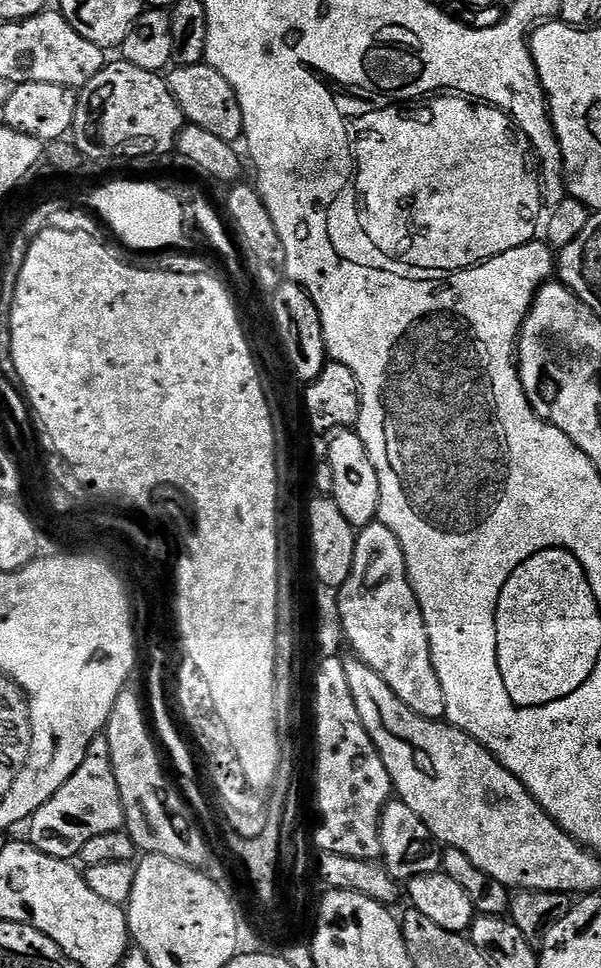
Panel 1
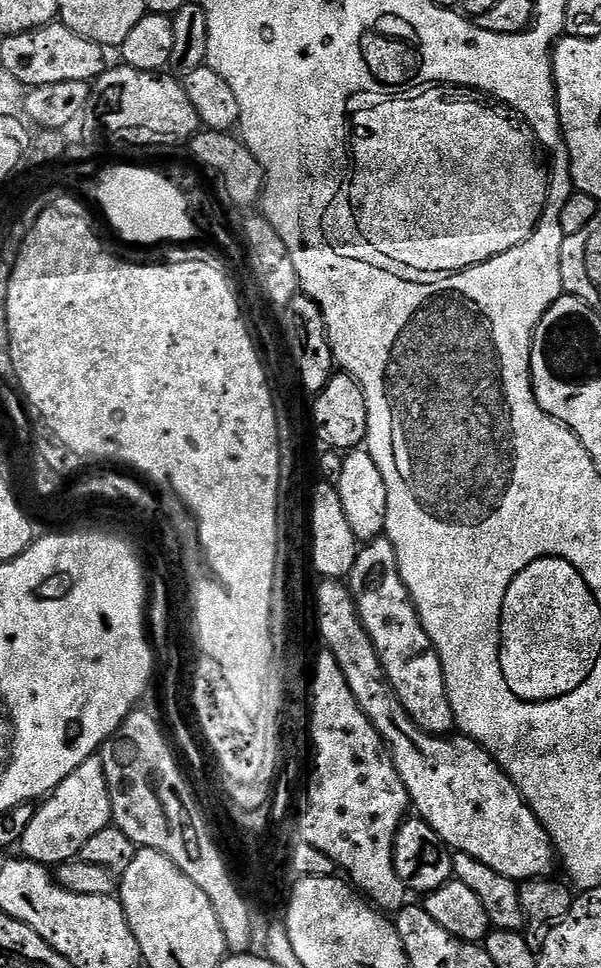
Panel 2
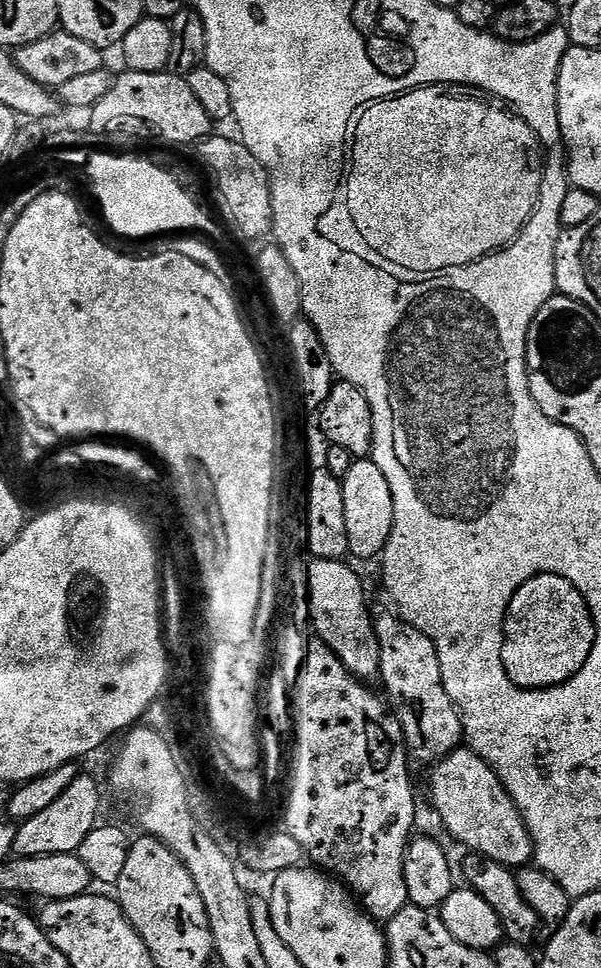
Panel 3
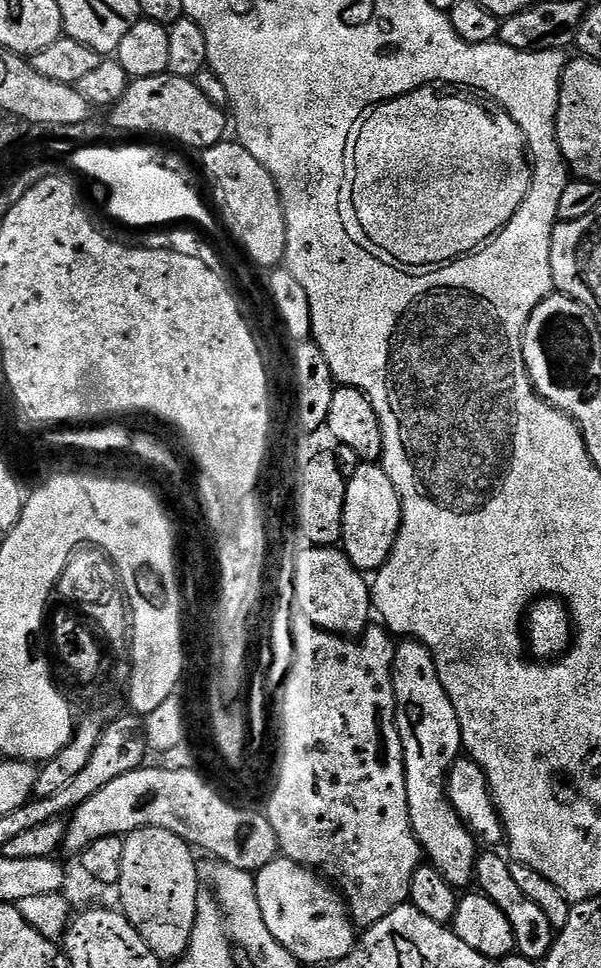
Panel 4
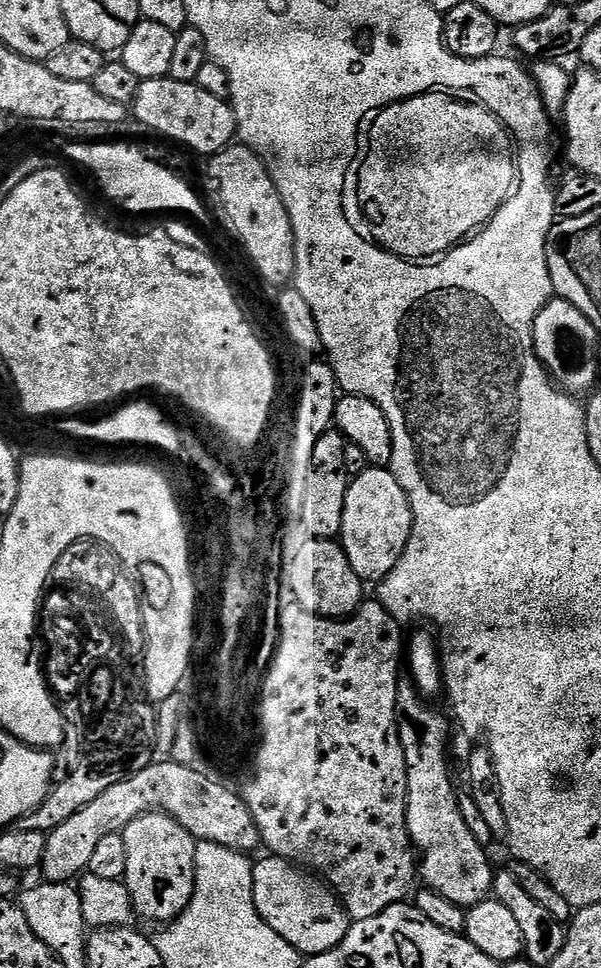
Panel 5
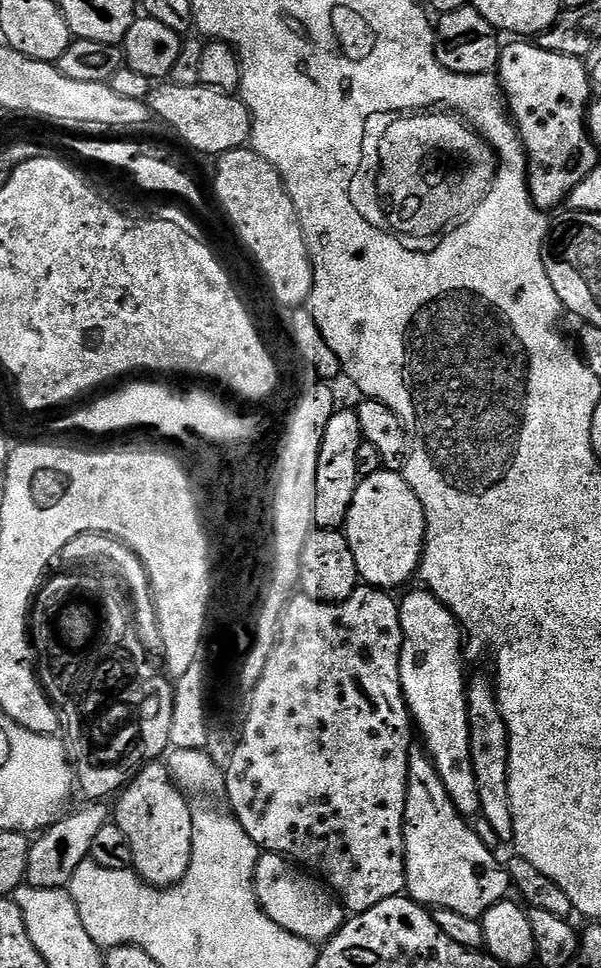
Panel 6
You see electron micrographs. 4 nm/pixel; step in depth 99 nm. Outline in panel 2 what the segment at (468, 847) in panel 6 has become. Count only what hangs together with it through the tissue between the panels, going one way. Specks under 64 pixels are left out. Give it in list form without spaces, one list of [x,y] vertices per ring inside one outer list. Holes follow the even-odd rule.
[[[387,538],[367,541],[357,551],[352,574],[347,577],[346,583],[356,600],[356,612],[360,615],[362,626],[374,642],[374,650],[378,650],[388,685],[395,690],[408,717],[432,736],[451,733],[454,721],[442,662],[434,642],[430,642],[422,626],[412,596],[402,582],[392,543]]]

